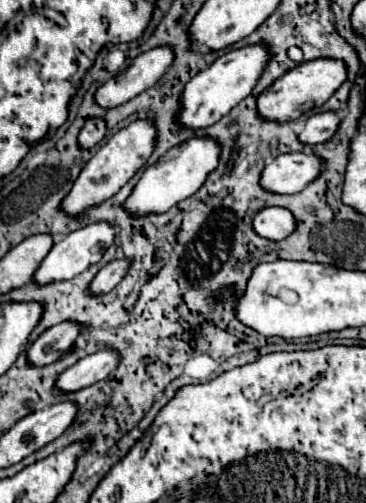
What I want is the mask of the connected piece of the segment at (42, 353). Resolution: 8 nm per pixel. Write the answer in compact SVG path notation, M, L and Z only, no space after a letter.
M61 322L49 330L45 330L29 350L29 362L33 366L47 366L59 360L65 352L71 350L77 336L85 330L79 322Z

